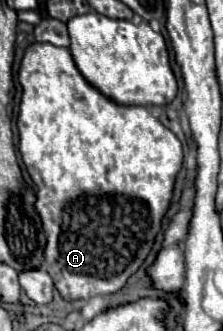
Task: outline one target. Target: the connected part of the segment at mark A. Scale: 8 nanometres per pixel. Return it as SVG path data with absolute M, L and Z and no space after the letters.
M32 43L22 57L22 63L18 69L18 83L22 87L20 111L18 111L18 121L16 121L19 133L18 152L30 177L38 185L36 209L42 217L42 225L44 225L46 237L48 237L44 269L50 273L54 287L58 289L58 293L64 299L90 299L96 295L116 293L124 287L126 279L132 273L136 273L138 267L144 263L146 255L152 249L154 237L160 231L160 221L162 221L162 217L170 205L170 199L172 199L176 173L182 167L182 143L168 127L164 127L154 115L150 115L150 111L144 105L120 105L116 101L112 101L110 97L106 97L104 93L100 93L94 85L90 85L84 79L84 75L78 71L68 47L54 47L50 43Z

